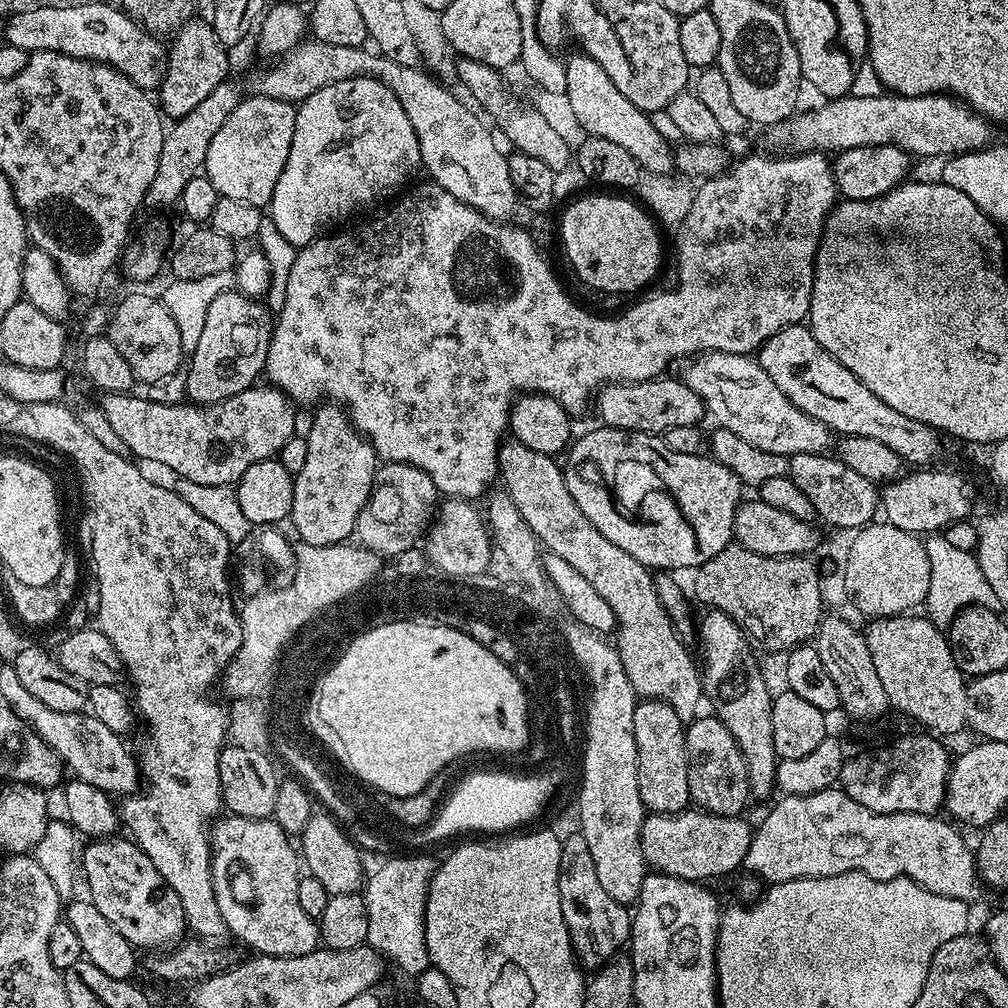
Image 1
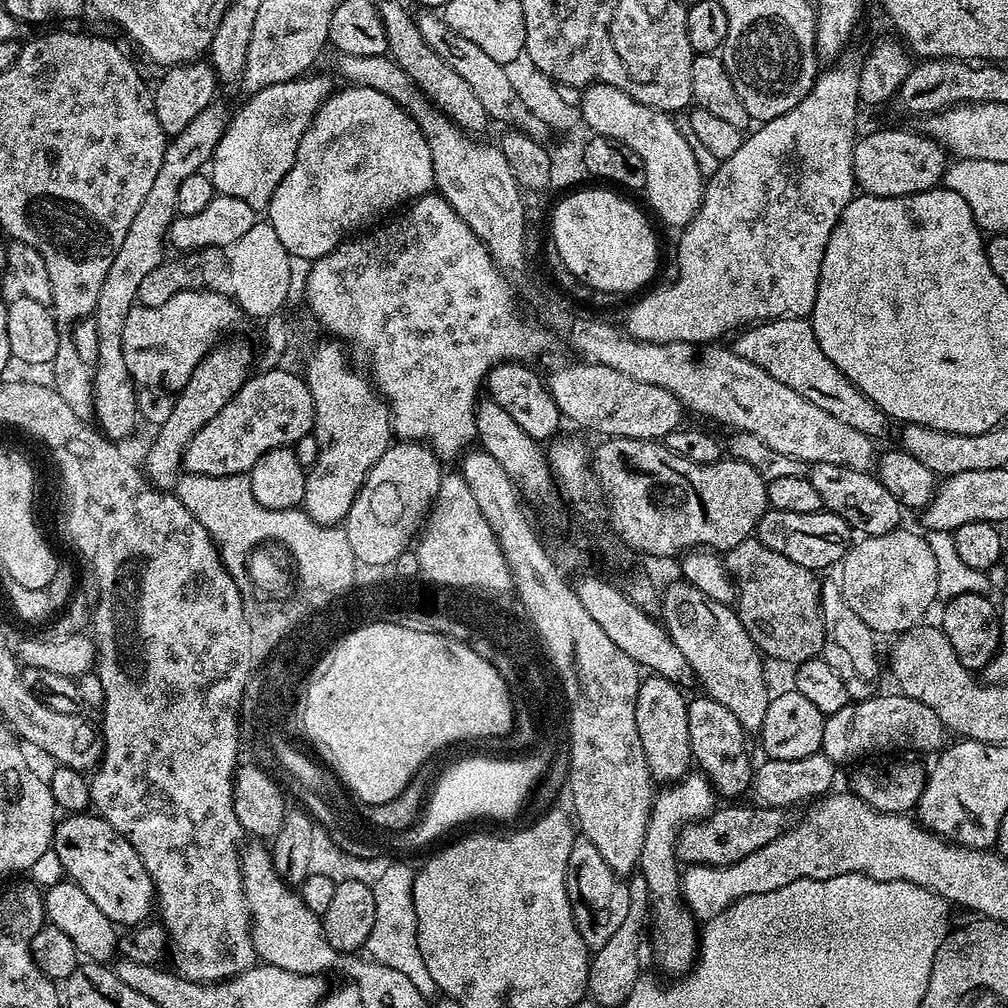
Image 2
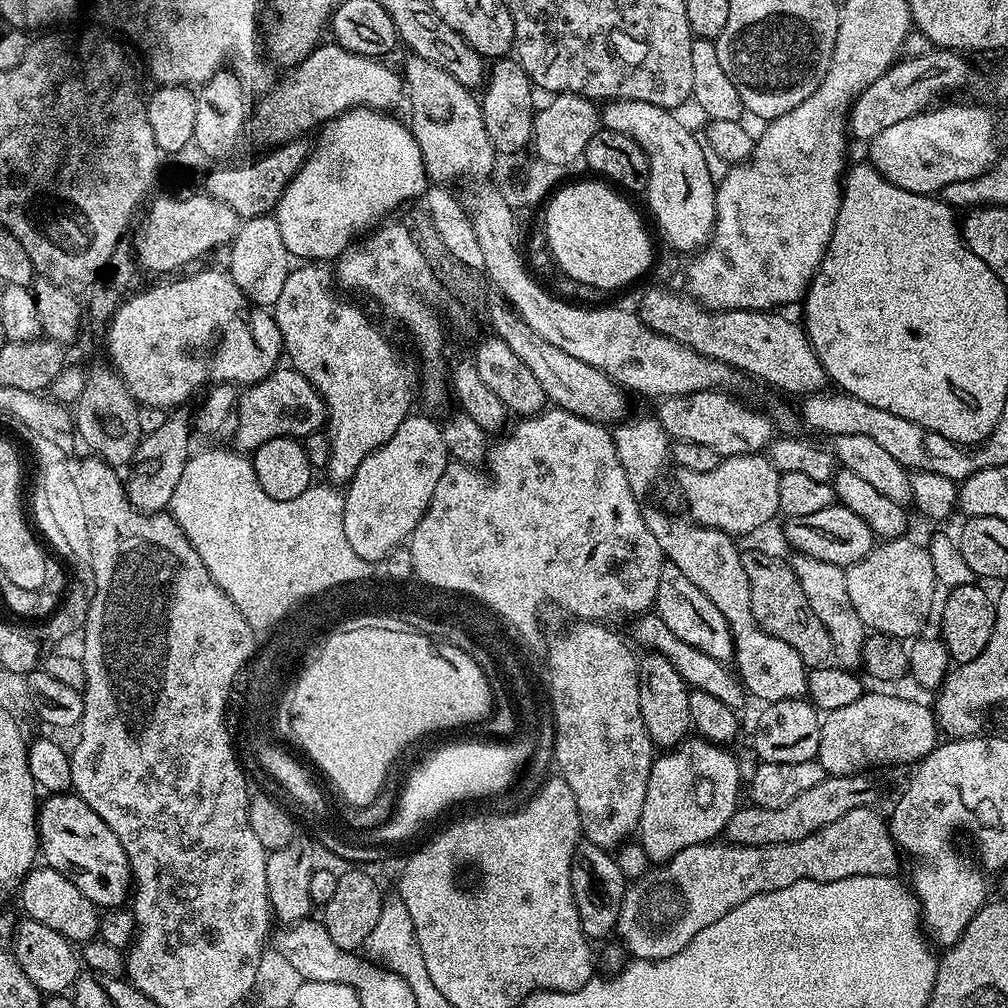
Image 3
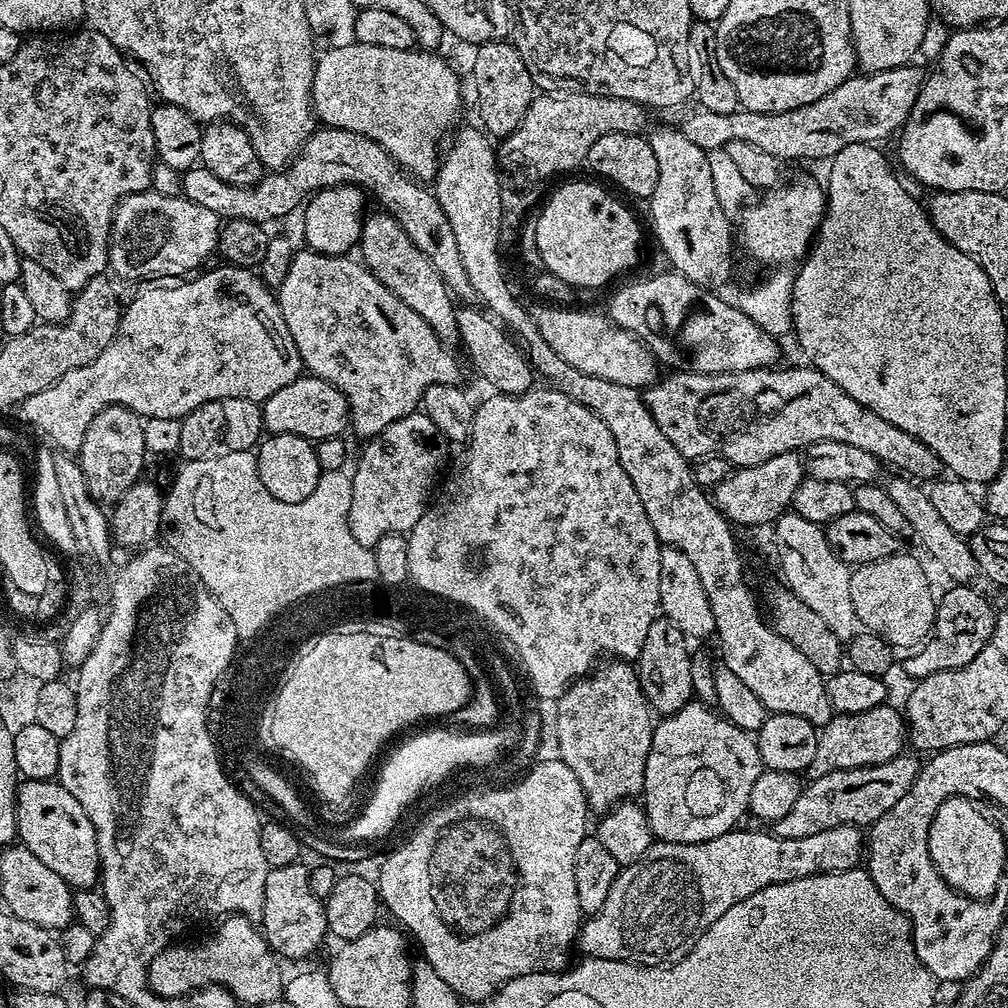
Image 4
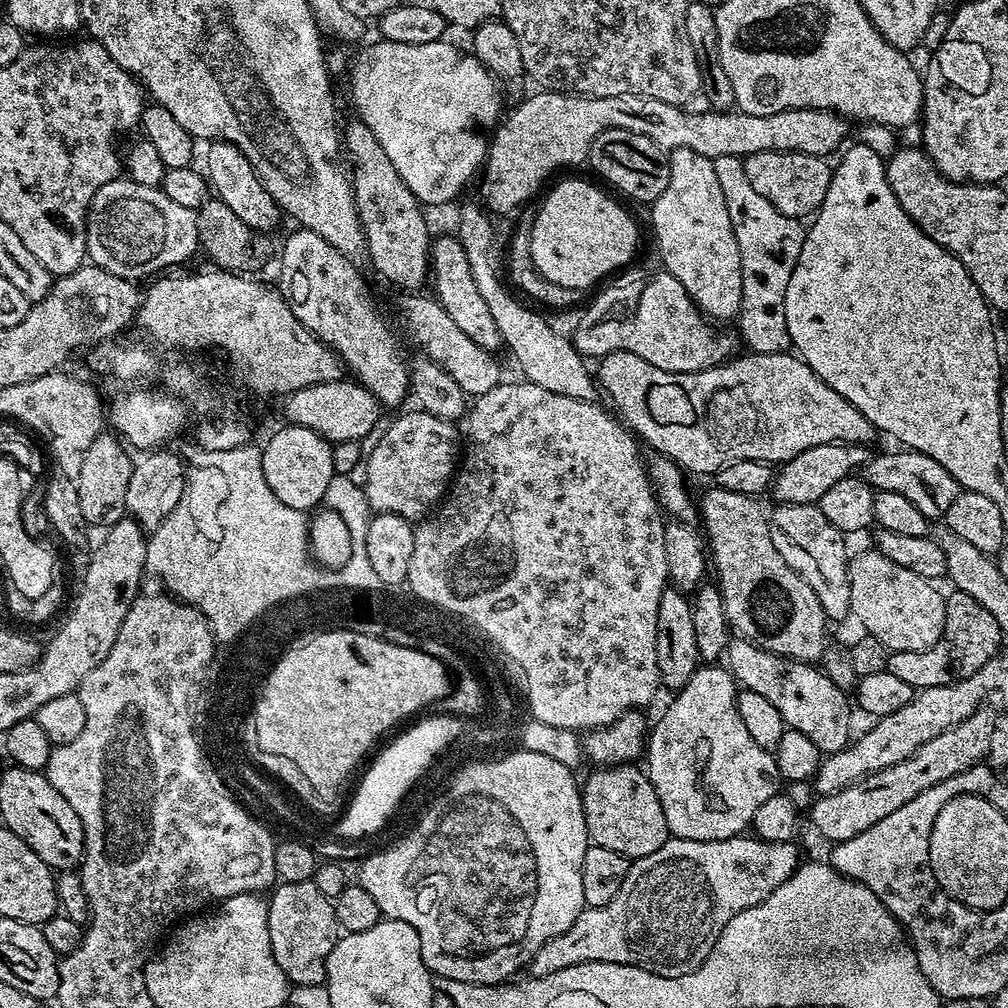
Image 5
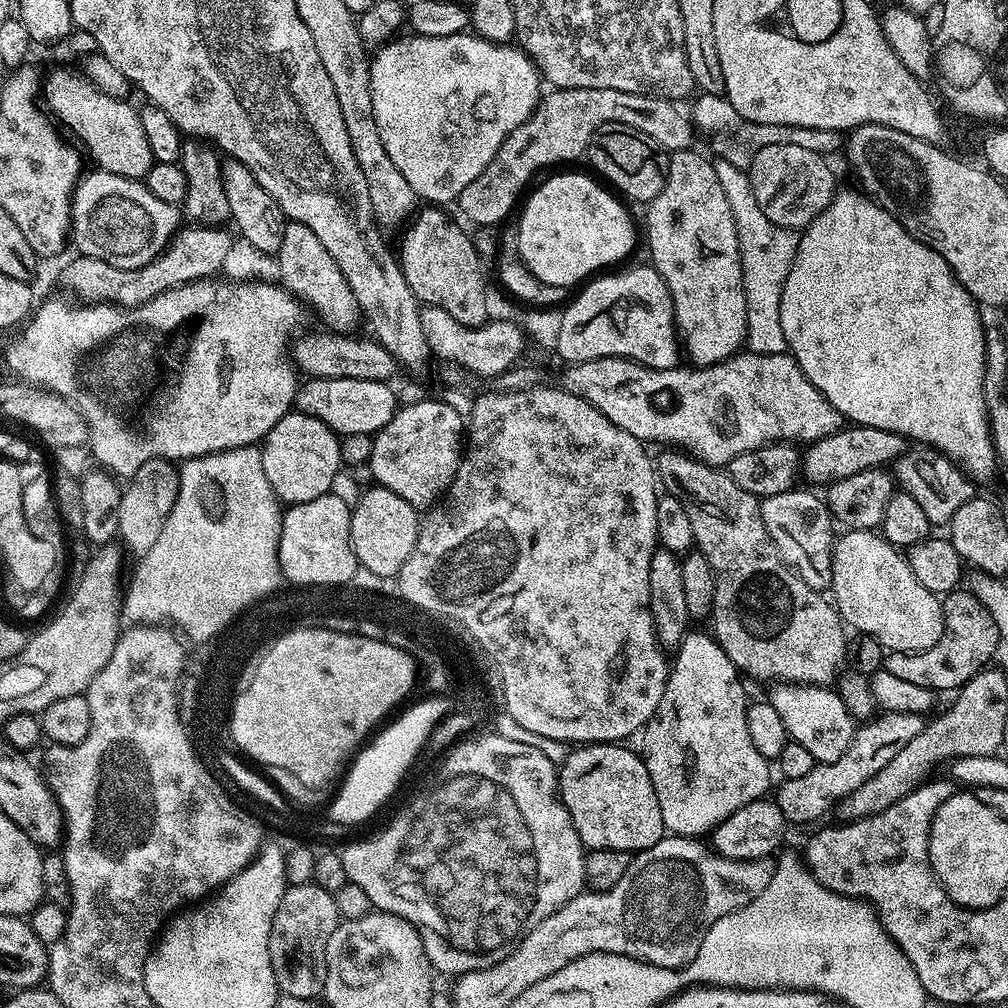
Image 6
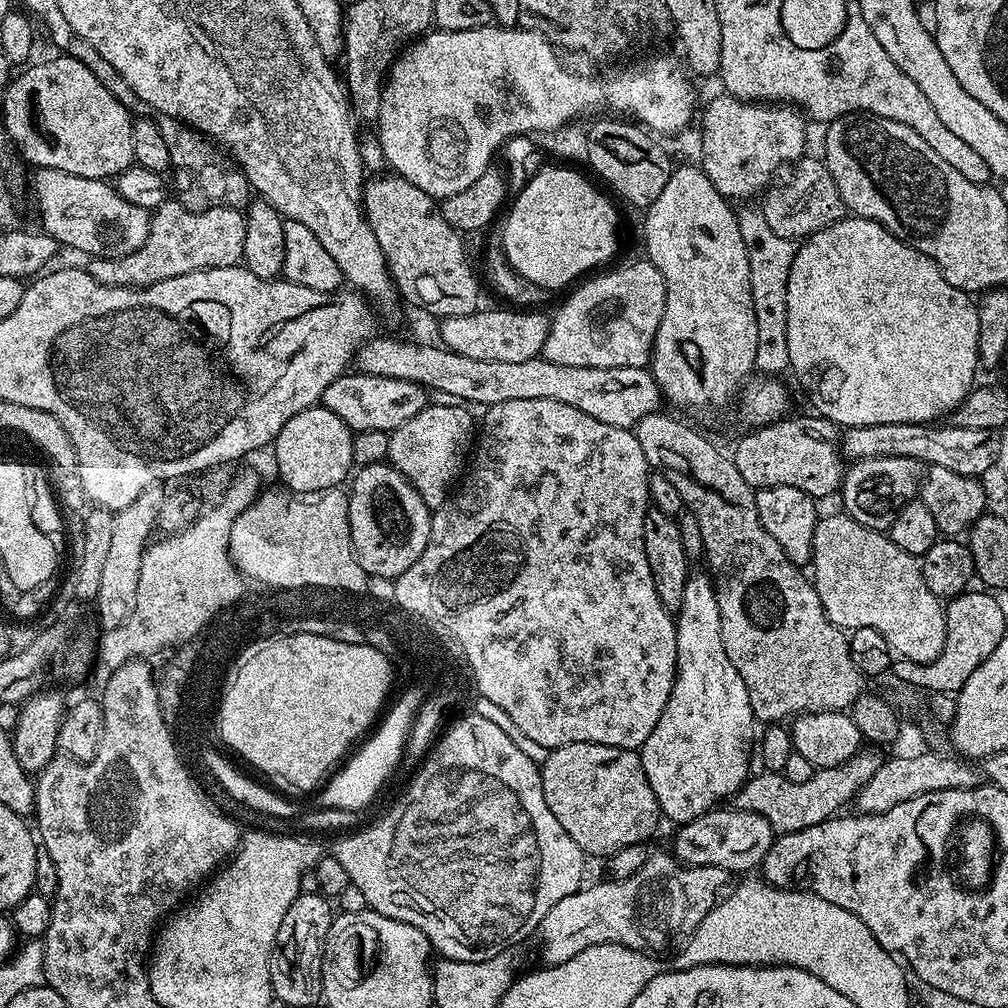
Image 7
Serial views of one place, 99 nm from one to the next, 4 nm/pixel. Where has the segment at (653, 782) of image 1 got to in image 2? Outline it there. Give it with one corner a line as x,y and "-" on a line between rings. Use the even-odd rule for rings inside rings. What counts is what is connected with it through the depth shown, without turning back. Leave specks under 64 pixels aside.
655,674
645,675
641,679
638,702
634,706
634,722
638,722
642,754
646,754
646,766
653,781
675,782
690,770
693,758
690,750
690,726
686,726
687,709
688,700
680,685

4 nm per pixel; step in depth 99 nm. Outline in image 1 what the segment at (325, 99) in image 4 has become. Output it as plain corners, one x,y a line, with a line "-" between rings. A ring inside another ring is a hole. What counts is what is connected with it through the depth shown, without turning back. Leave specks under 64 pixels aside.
255,94
249,97
249,100
248,97
241,99
230,118
218,129
218,134
210,138
203,171
220,196
238,198
263,209
271,202
290,154
290,142
294,142
297,105
290,100

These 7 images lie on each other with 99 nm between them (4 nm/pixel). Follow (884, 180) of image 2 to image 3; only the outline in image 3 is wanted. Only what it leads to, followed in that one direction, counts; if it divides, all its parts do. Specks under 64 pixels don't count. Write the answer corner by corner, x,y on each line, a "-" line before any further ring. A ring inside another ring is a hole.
952,102
937,103
924,112
914,114
914,118
902,118
902,122
882,130
882,134
871,140
867,145
869,156
867,159
882,178
902,190
940,194
946,186
954,182
966,182
985,176
997,164
1002,154
1000,154
1000,144
996,141
996,120
992,117
993,109
983,103
980,103
981,105
948,103

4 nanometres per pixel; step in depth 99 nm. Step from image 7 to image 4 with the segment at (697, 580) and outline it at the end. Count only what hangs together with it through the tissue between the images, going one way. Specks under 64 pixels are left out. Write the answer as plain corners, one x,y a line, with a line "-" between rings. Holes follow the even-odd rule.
693,702
682,706
673,716
663,717
653,727
643,792
688,792
688,800
696,800
696,808
704,808
704,837
709,840
733,831
739,825
736,823
746,816
750,789
758,782
761,771
755,739
734,726
715,707

